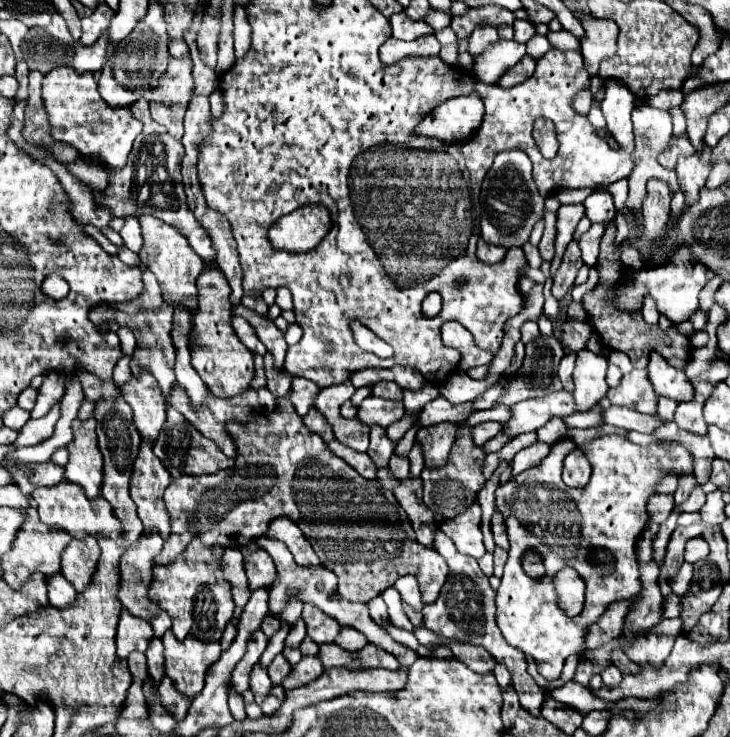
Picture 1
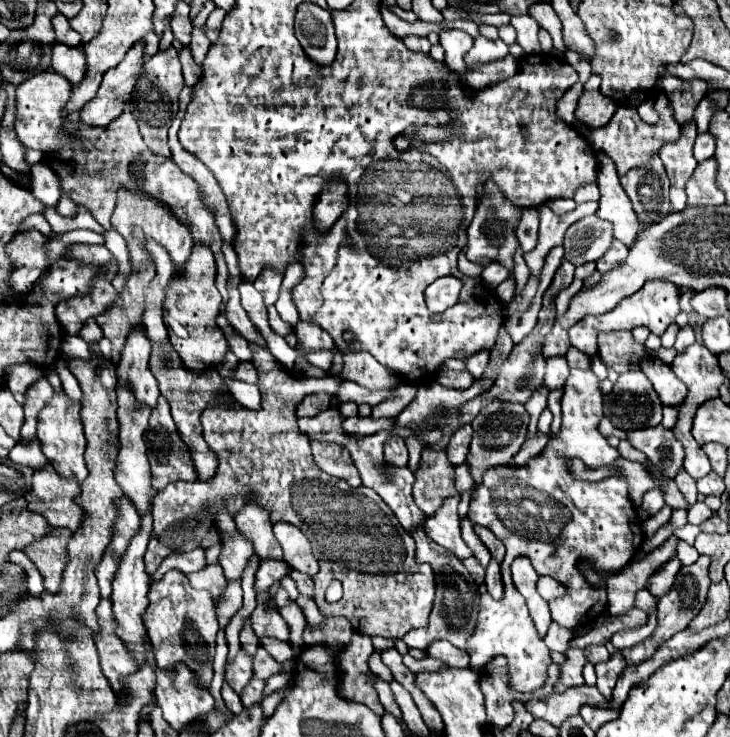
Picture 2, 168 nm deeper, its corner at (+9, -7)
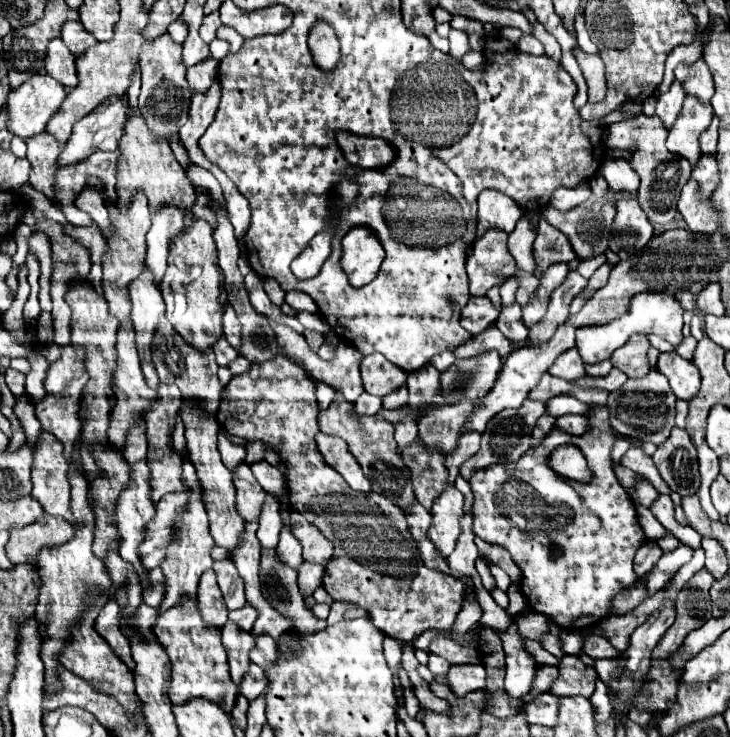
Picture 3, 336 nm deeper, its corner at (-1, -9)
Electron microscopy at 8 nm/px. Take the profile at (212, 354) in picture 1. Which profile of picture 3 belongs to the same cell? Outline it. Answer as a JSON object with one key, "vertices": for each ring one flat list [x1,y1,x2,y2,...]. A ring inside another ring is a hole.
{"vertices":[[196,220,170,244,168,270,160,282,160,292,166,302,166,318,174,330,196,350,212,348,222,338,222,314,226,308,226,288,212,238,212,226,206,220]]}

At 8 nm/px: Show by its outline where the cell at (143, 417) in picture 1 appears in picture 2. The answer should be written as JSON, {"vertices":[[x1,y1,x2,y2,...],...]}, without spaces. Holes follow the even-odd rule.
{"vertices":[[136,326,128,334,128,340,122,348,122,360,118,364,118,378,128,380,132,384,134,396,140,404,154,408,160,392,158,392,158,382,148,368,150,346,152,344,150,344,144,328]]}

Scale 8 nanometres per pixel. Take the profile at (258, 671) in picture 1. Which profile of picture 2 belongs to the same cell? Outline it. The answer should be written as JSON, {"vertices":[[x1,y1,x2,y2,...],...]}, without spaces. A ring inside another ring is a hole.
{"vertices":[[240,650,234,658,234,662,226,664,226,672,224,672,224,680,230,684,230,688,234,692,242,692,242,688,248,684,248,680,252,678,252,656,248,656,248,652]]}

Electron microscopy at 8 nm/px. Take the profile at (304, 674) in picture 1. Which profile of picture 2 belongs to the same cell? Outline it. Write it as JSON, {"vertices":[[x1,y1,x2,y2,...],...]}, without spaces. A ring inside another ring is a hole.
{"vertices":[[278,690,278,692,274,692,274,694,270,694,268,698,264,698,262,700,262,712,264,712,264,720,268,720,270,718,270,714,274,712,274,708,278,706,278,702,282,700,282,696,284,696,284,690]]}

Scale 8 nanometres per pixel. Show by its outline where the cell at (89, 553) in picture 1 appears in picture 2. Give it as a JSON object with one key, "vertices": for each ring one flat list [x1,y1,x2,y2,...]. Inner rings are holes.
{"vertices":[[48,528,48,536,44,540,36,540,36,544,28,544,24,554,34,562,38,572,44,578,44,588,50,592,58,592,62,582,62,572,68,562,66,542,72,536,68,528]]}

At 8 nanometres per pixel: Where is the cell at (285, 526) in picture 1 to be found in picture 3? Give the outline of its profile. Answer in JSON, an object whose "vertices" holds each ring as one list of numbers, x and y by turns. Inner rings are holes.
{"vertices":[[294,510,290,512,290,528,294,538,302,544,302,558,326,566,332,558,332,542,328,542,316,526,306,522,306,518]]}

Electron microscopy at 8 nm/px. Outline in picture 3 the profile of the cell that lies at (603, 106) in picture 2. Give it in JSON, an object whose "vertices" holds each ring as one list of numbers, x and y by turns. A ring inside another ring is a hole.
{"vertices":[[576,46,572,52,588,82,588,102,602,102,606,96,606,76,604,76,602,58,598,54,584,52,580,46]]}

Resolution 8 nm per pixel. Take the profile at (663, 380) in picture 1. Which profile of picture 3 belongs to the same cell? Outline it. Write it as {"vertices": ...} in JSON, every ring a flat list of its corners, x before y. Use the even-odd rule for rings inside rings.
{"vertices":[[664,352,658,356,658,372,662,372,676,398,692,400,700,390,700,374,698,368,690,362,680,358,676,352]]}

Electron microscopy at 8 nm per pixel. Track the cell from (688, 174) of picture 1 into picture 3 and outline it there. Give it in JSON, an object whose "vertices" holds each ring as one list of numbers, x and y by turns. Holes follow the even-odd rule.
{"vertices":[[686,96,682,116,678,116,678,122,674,122,674,126,668,132,668,150,686,158,694,168,700,158,700,134,710,126,710,122,712,106]]}

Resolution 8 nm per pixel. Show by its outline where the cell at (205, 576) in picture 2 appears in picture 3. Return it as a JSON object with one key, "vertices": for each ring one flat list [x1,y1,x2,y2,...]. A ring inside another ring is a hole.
{"vertices":[[206,570,206,574,202,574,202,578,200,578,198,606,200,606,202,618,208,624,214,624,214,626,224,626,226,624,228,610,226,610,226,604,222,600,222,592,218,588,214,570]]}

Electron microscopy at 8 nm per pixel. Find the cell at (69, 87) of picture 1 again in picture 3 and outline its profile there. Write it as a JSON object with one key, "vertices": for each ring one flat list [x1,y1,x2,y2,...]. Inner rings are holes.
{"vertices":[[38,74,38,76,32,76,30,80,26,80,22,86,18,86,16,90,10,92,8,102,6,102,8,112,10,112,10,120,8,120,10,132,20,138,32,138,32,136,46,132,48,120,60,110,60,104,64,102,66,94,68,94,66,88,60,82,56,82,54,78,50,78,48,74]]}

